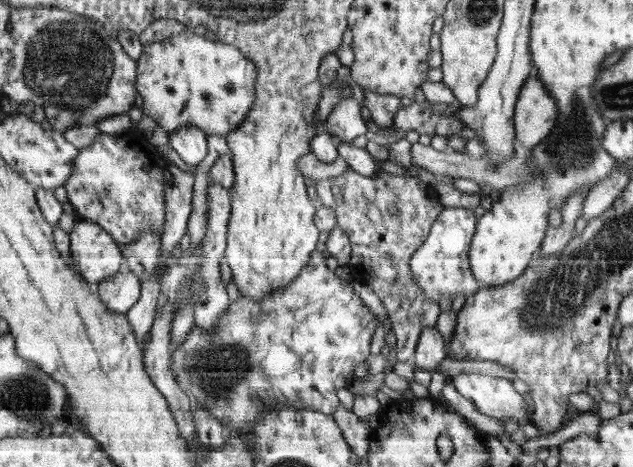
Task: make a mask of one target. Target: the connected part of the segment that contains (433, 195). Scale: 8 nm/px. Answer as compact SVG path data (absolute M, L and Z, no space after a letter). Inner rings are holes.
M347 170L339 178L317 182L317 192L317 204L337 210L339 228L343 228L353 244L353 262L349 266L369 276L369 286L387 310L387 320L397 336L397 358L403 362L415 360L425 328L437 326L441 314L441 306L427 296L413 272L413 256L421 252L437 218L445 210L439 192L409 174L381 172L375 180L355 170ZM391 204L397 208L395 214L389 212Z

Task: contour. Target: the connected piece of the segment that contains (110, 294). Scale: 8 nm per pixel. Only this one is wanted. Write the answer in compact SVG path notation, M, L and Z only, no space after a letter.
M135 272L117 274L95 286L95 290L111 310L119 312L119 316L127 316L143 296L143 278Z

